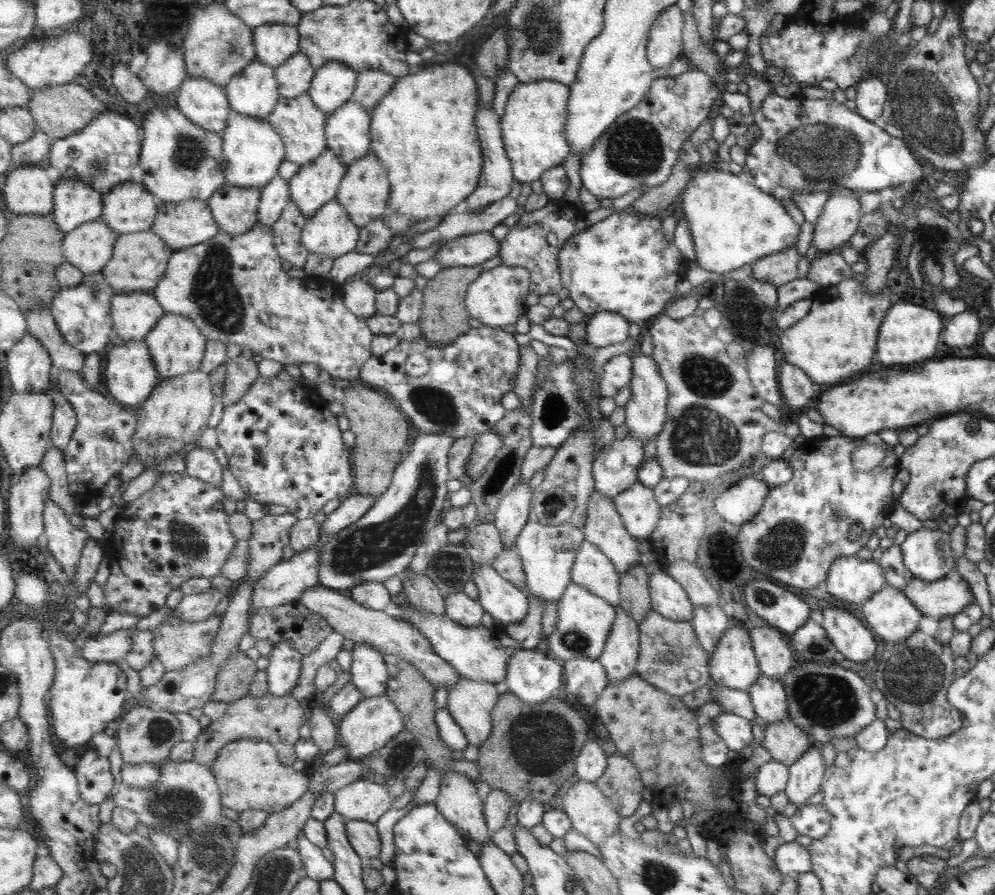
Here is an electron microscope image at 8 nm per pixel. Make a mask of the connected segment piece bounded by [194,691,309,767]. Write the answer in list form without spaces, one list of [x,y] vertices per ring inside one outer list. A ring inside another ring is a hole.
[[[273,692],[265,693],[264,697],[243,697],[241,700],[230,703],[227,712],[216,721],[202,730],[195,743],[194,760],[212,767],[220,751],[226,744],[243,740],[244,738],[257,738],[272,743],[278,750],[280,761],[291,766],[298,756],[296,744],[302,739],[301,727],[308,720],[309,705],[298,698],[291,696],[275,696]]]

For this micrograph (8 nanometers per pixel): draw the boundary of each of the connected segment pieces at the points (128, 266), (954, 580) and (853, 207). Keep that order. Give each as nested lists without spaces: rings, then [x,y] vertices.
[[[152,230],[120,235],[114,249],[114,256],[102,273],[117,293],[139,291],[154,293],[159,281],[164,277],[168,269],[168,262],[174,253],[164,239]]]
[[[955,568],[933,582],[911,578],[901,591],[923,616],[933,619],[952,617],[973,599],[965,579]]]
[[[836,188],[823,203],[821,214],[814,222],[811,241],[818,255],[838,250],[851,238],[862,215],[857,194]]]

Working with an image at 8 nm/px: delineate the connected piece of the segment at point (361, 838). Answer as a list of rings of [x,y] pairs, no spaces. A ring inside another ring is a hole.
[[[350,820],[346,824],[346,833],[362,859],[378,858],[381,854],[381,840],[375,823]]]

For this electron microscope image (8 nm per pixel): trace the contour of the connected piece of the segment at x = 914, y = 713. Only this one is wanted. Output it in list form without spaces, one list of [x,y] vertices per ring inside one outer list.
[[[917,629],[905,640],[893,646],[893,654],[887,656],[887,664],[885,664],[885,656],[881,656],[881,660],[877,662],[877,668],[871,672],[871,680],[875,684],[871,688],[878,690],[889,703],[896,706],[900,713],[898,720],[901,722],[901,726],[911,734],[927,739],[949,736],[961,727],[963,716],[960,711],[950,705],[945,697],[945,692],[949,684],[955,678],[963,676],[970,668],[973,668],[978,659],[979,656],[973,654],[970,650],[963,656],[953,656],[947,643],[938,642],[935,636],[925,635]]]

